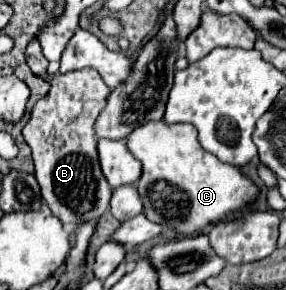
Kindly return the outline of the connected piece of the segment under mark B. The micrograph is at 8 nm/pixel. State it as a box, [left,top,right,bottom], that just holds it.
[23,69,111,225]

